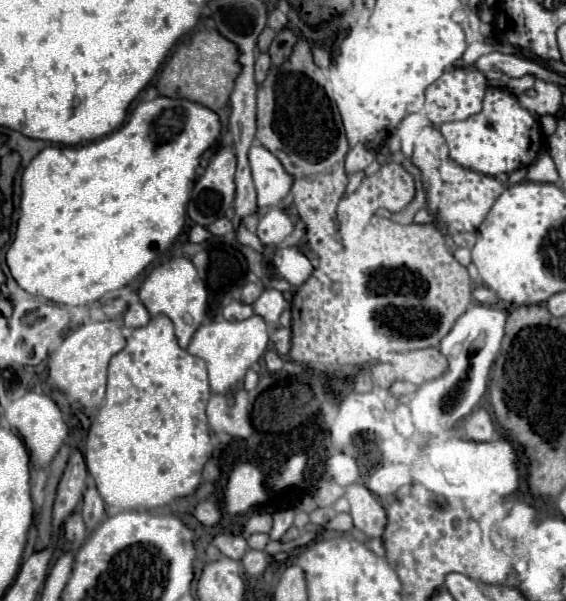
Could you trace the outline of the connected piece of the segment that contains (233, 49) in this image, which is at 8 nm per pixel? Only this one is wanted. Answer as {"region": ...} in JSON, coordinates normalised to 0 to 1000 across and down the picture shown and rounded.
{"region":[[[360,48],[346,52],[332,72],[311,78],[297,105],[290,108],[283,128],[279,128],[279,148],[283,158],[293,161],[322,161],[332,168],[346,168],[375,185],[382,185],[399,208],[406,195],[406,155],[413,148],[413,131],[428,118],[428,108],[420,105],[424,85],[420,78],[392,62],[382,48]]]}

